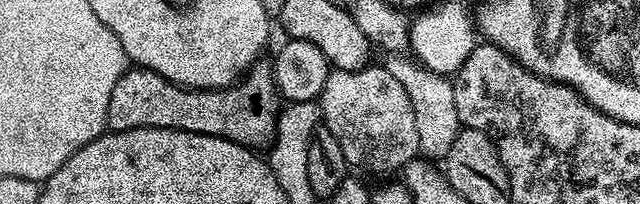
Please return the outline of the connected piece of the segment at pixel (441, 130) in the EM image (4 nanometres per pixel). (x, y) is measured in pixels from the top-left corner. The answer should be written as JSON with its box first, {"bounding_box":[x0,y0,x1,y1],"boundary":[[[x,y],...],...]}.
{"bounding_box":[384,52,460,162],"boundary":[[[391,52],[389,56],[390,58],[384,61],[384,66],[408,93],[413,114],[416,115],[419,154],[431,162],[441,162],[448,155],[448,151],[452,151],[452,143],[456,143],[456,135],[460,128],[456,115],[456,91],[453,80],[446,75],[431,73],[409,56],[396,52]]]}

